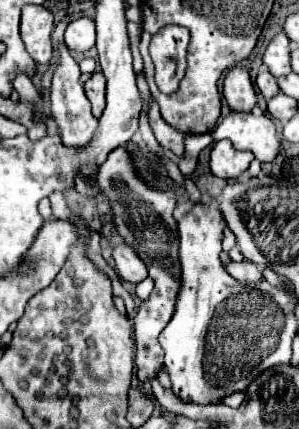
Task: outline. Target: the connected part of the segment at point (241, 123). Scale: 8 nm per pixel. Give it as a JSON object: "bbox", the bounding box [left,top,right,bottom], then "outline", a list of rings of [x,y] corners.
{"bbox":[212,112,280,162],"outline":[[[230,112],[212,132],[214,140],[230,140],[236,150],[250,150],[260,162],[272,162],[280,150],[276,126],[270,116]]]}

